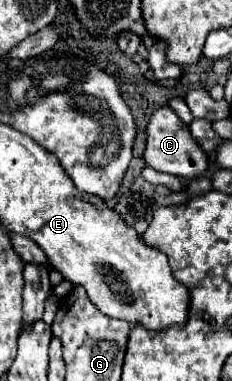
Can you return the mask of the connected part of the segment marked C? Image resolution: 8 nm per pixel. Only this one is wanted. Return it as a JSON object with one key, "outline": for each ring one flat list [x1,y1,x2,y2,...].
{"outline":[[163,106,153,112,147,124,147,138,145,138,145,150,143,150,143,162,145,166,157,168,157,172,181,176,181,178,197,178,207,168,207,156,193,140,189,126,179,120,179,116,169,108]]}

